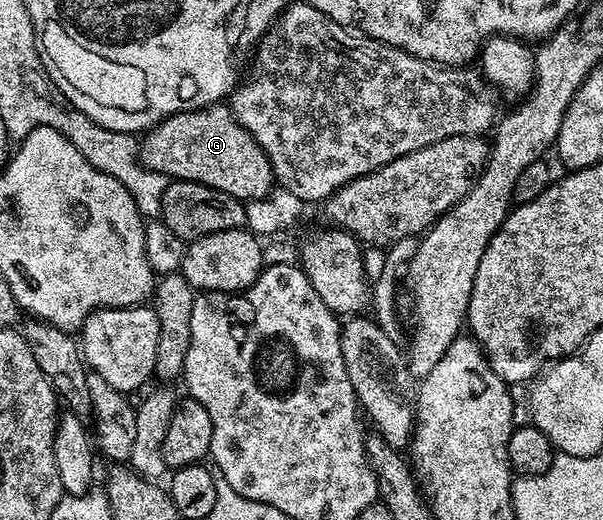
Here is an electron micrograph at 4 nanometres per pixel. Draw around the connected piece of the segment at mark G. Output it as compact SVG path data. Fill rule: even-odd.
M218 103L204 109L190 109L188 113L173 113L169 117L164 117L158 125L152 126L148 132L149 134L147 134L145 138L142 136L139 141L139 156L141 164L151 171L165 174L166 178L176 179L178 181L194 181L195 183L203 183L207 187L215 187L215 191L227 191L227 195L231 195L235 199L239 199L246 203L268 198L271 190L274 188L275 178L273 176L273 168L267 159L267 155L263 149L259 147L259 143L255 143L255 139L251 134L233 118L233 114L229 112L228 108L226 108L224 104Z

